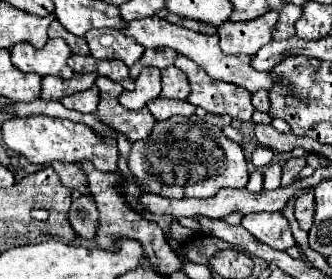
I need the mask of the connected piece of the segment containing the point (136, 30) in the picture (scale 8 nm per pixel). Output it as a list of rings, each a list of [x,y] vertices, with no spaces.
[[[148,17],[148,19],[138,19],[138,21],[124,21],[124,27],[118,29],[120,33],[132,37],[136,43],[140,43],[142,47],[170,47],[176,53],[192,59],[196,65],[200,65],[212,79],[218,81],[228,81],[228,83],[236,83],[244,89],[248,89],[250,93],[258,91],[258,89],[270,89],[272,87],[272,77],[268,73],[260,73],[256,69],[250,67],[250,59],[248,55],[224,55],[218,47],[218,35],[204,35],[204,33],[196,33],[190,31],[186,27],[178,27],[166,19],[160,17]]]

